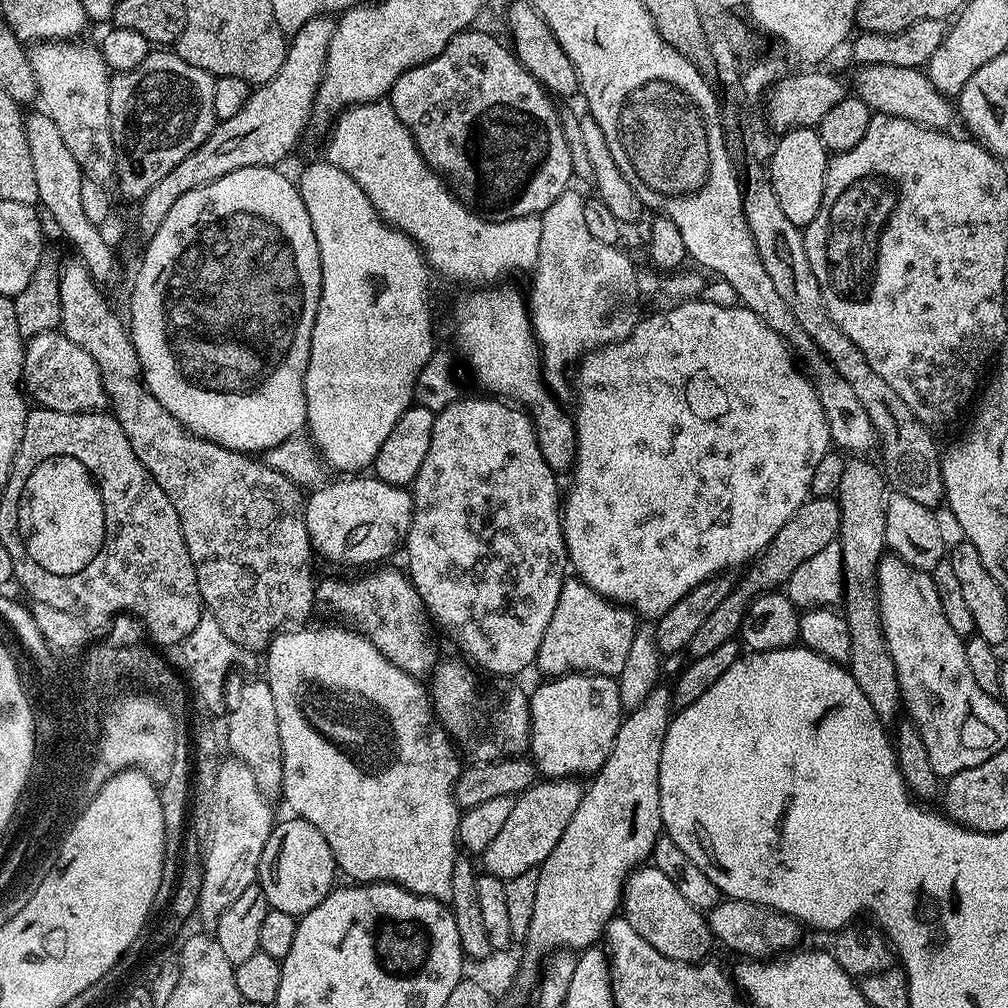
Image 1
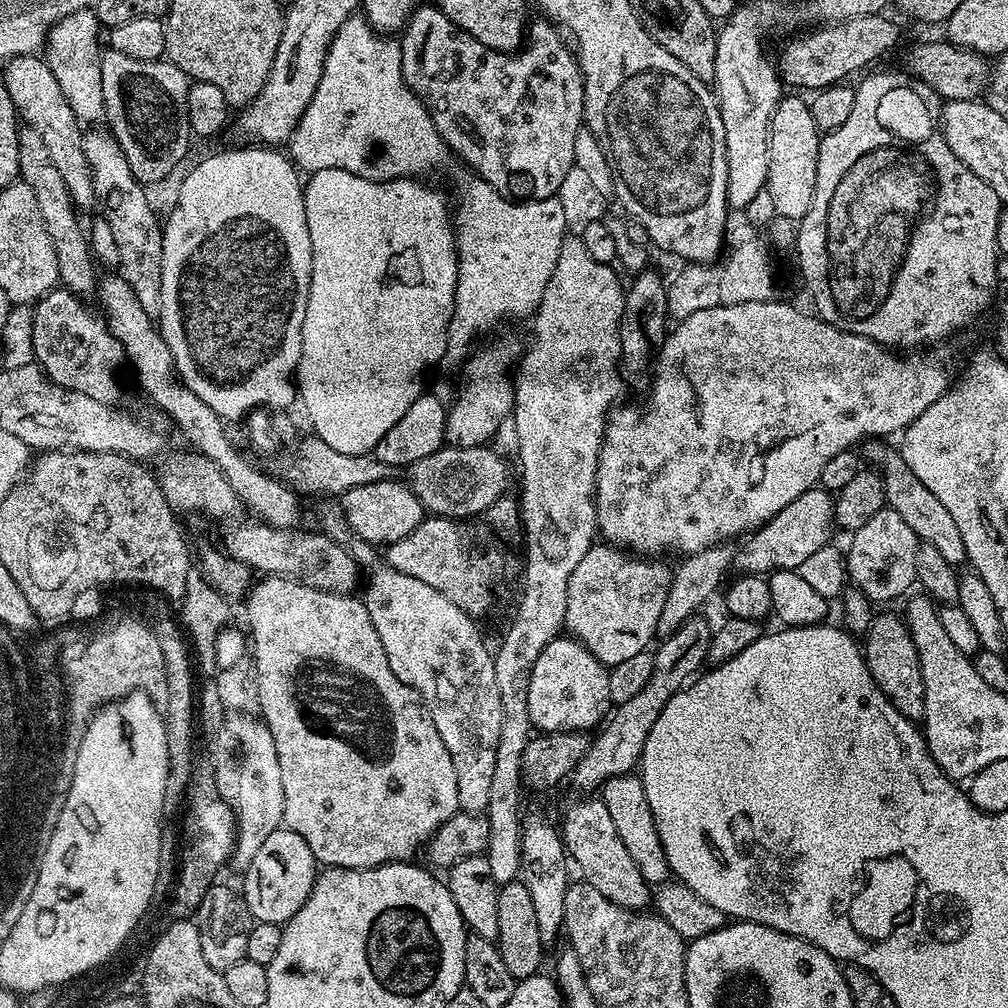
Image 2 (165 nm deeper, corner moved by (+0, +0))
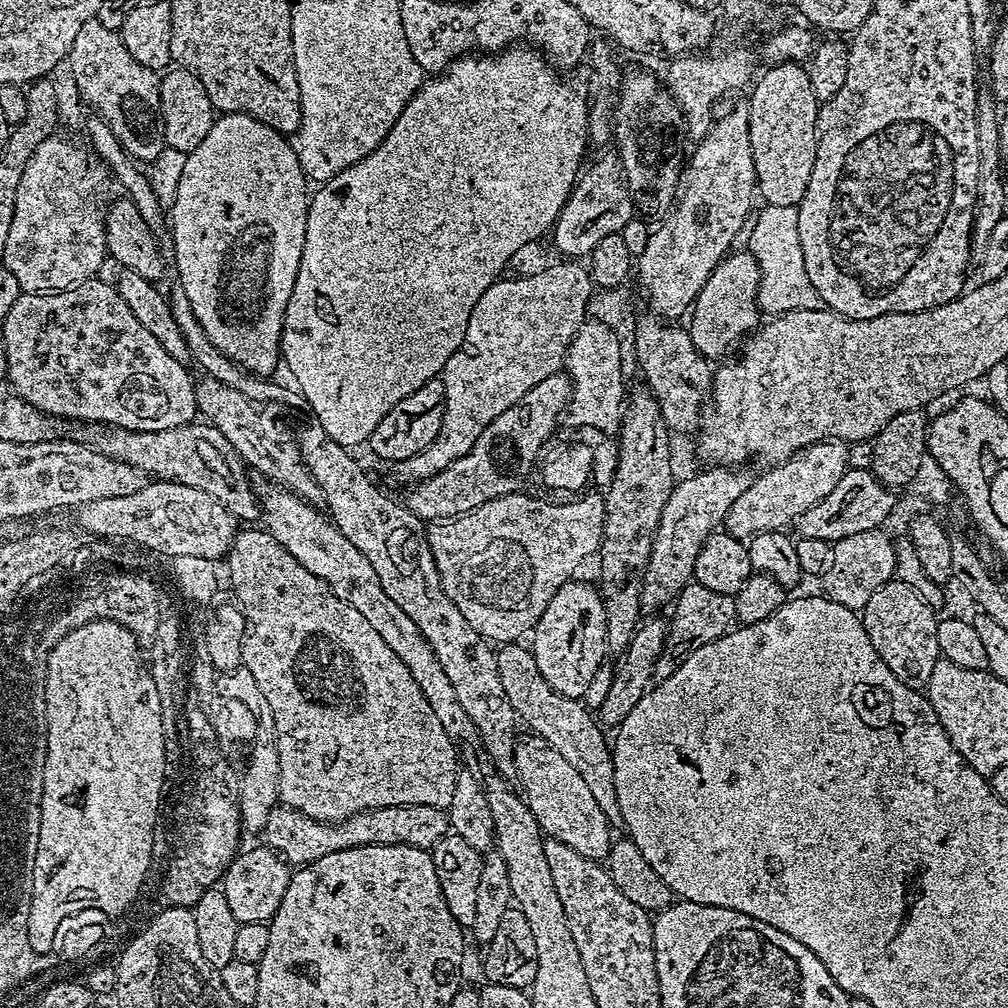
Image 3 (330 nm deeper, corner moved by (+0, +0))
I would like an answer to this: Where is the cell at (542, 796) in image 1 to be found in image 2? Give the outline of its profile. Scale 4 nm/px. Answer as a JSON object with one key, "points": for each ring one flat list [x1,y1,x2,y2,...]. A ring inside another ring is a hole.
{"points":[[700,614,690,617,686,623,678,626,678,630,674,630,674,634,665,636,659,641,660,649,655,649,653,670,650,671,646,686,643,686,638,694,634,694,630,701,615,705,610,719,595,733,596,740,594,736,582,762,578,762,570,777,571,783,576,783,584,791,581,793,595,793,592,791,595,788,596,791,603,789,610,778,627,776,639,765,650,726,658,722,658,714,662,714,666,702,674,698,674,694,685,687,690,678,695,677,705,667,714,628,702,617,703,615]]}

